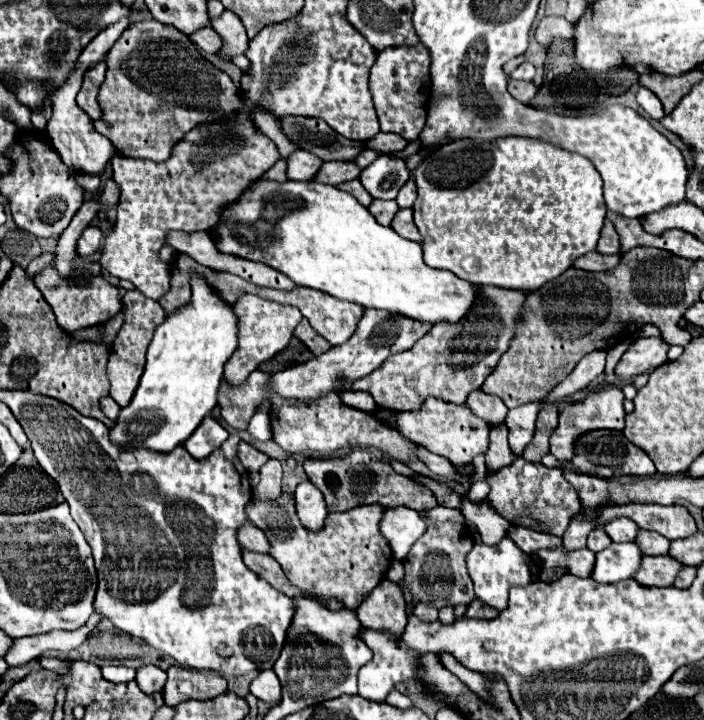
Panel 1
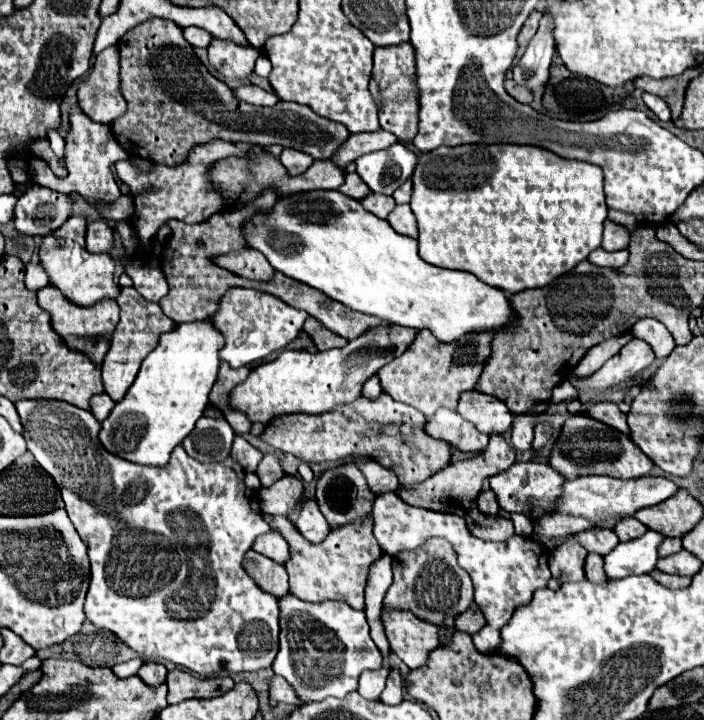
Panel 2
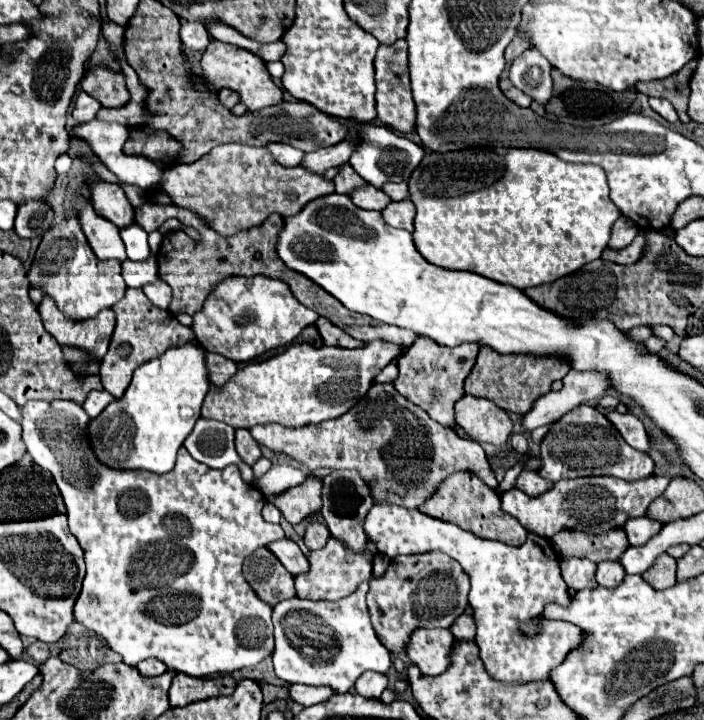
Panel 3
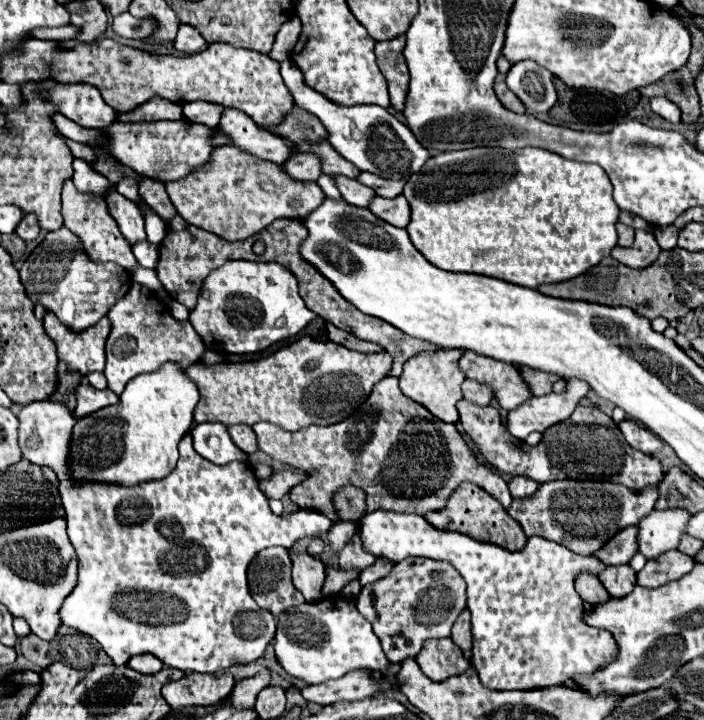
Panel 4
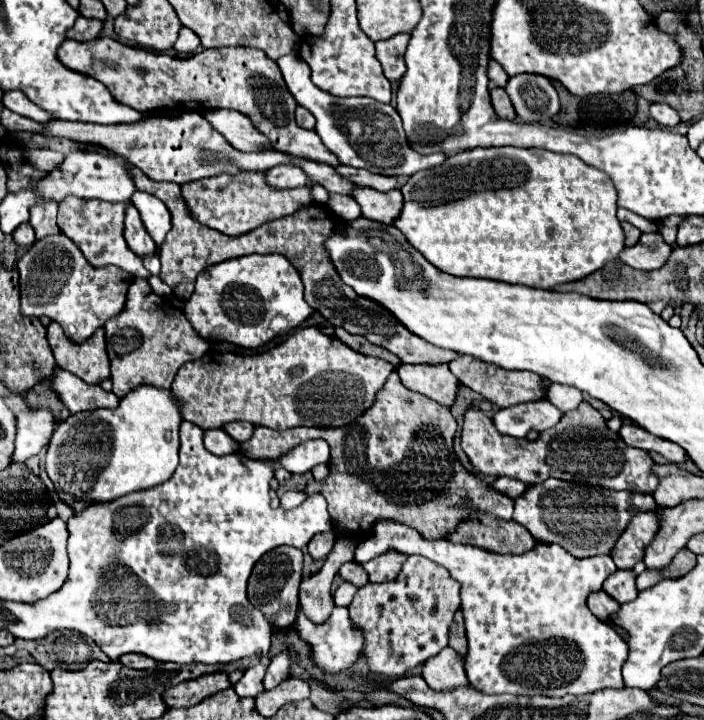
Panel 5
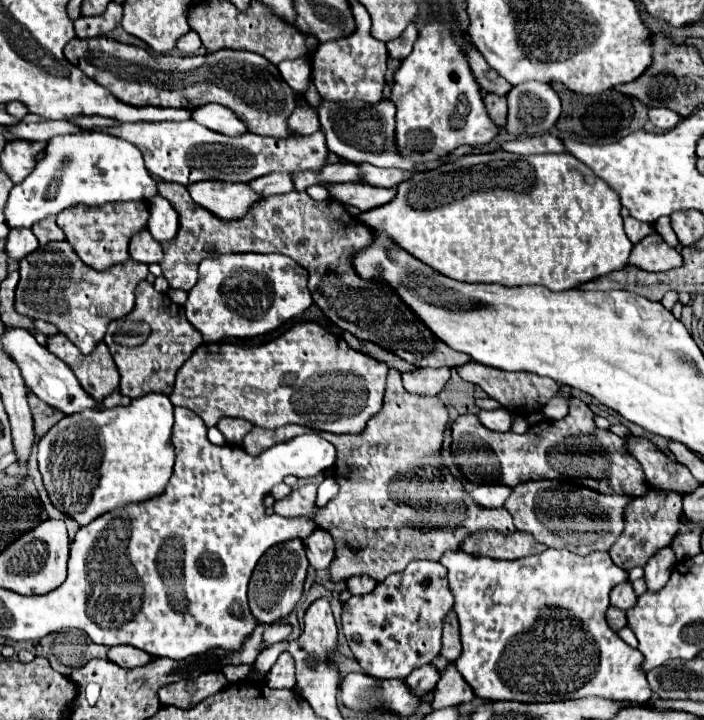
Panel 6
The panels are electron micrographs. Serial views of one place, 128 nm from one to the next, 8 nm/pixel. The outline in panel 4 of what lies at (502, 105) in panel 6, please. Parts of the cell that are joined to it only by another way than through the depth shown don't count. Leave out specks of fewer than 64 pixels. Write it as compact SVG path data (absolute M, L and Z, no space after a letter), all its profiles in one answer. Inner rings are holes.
M496 82L496 84L494 84L494 90L496 90L496 96L500 98L500 102L502 102L508 110L518 112L518 114L524 114L524 112L526 112L524 104L518 100L518 96L516 96L512 90L508 90L508 86L506 86L504 82Z

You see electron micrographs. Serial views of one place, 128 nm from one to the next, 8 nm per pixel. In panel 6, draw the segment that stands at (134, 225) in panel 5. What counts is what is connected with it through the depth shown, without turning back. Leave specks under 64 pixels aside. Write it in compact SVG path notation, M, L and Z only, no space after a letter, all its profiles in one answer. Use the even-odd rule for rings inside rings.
M140 230L136 236L130 240L130 256L138 262L152 264L162 258L162 246L156 242L148 230Z

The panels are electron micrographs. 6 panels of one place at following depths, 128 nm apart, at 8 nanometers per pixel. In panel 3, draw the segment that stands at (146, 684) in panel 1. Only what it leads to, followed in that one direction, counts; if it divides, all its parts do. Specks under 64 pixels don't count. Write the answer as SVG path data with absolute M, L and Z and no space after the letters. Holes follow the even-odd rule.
M148 658L148 660L140 662L136 668L138 668L138 672L142 676L160 676L160 674L164 674L168 670L166 664L160 664L160 660L156 660L156 658Z

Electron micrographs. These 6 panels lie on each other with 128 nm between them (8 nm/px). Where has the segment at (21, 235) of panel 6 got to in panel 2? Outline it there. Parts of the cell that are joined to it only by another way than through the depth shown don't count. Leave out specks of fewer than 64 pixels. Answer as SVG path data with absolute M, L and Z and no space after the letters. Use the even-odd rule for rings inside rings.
M28 186L14 206L16 230L28 236L48 236L60 228L72 210L74 198L44 186Z

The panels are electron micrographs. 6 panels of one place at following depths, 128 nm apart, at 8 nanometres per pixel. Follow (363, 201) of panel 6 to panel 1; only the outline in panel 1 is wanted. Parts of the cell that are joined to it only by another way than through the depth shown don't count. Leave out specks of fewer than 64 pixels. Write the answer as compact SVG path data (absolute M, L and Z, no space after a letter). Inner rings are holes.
M410 208L398 210L398 214L396 214L396 216L394 216L394 220L392 220L392 228L394 228L394 232L398 232L402 238L422 242L422 236L420 236L418 228L414 226L414 220L412 220L412 210L410 210Z

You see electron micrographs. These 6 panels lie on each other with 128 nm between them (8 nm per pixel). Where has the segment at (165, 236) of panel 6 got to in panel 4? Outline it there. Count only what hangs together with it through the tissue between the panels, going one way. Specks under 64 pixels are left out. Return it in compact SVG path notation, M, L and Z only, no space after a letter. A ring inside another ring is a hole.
M124 176L118 184L116 184L116 190L122 194L122 196L126 196L126 198L130 198L130 200L134 200L134 202L138 202L138 178L132 178L132 176ZM140 204L140 208L142 208L144 218L146 218L146 236L148 236L148 242L160 244L162 238L164 238L164 234L166 234L164 220L156 212L152 212L146 204Z

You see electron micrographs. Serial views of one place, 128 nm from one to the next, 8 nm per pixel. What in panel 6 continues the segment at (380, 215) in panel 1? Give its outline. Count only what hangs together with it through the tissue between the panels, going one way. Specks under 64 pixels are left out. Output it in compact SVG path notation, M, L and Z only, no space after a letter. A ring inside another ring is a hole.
M26 116L20 120L18 126L8 128L14 136L22 138L22 140L32 140L32 142L48 142L52 140L52 136L60 136L60 134L76 134L76 132L84 132L84 128L74 126L66 120L40 120L40 116ZM192 118L186 122L136 122L136 124L114 124L112 128L92 128L104 134L112 134L116 138L124 138L134 144L142 156L144 166L152 176L176 182L182 186L202 182L202 180L224 180L224 182L252 182L266 172L282 170L282 172L320 172L326 164L326 144L324 134L316 132L312 136L296 136L296 138L268 138L246 132L238 138L230 138L218 132L204 128Z

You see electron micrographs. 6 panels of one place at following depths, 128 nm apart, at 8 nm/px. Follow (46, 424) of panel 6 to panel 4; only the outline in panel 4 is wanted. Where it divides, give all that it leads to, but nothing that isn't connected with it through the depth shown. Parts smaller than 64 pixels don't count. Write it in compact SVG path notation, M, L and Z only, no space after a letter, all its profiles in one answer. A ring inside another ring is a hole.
M60 364L58 368L58 390L54 392L52 400L66 404L70 410L76 408L76 384L80 384L84 380L84 376L80 376L80 372L68 372L68 368L64 368L64 364Z

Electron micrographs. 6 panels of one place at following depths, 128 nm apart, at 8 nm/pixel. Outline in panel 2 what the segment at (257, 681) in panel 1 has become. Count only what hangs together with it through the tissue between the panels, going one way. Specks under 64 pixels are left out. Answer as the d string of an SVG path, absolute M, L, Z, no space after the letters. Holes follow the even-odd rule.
M272 676L270 684L268 684L268 696L270 696L270 702L276 704L276 702L286 702L286 704L298 704L298 698L296 698L296 692L286 684L284 678L280 676Z

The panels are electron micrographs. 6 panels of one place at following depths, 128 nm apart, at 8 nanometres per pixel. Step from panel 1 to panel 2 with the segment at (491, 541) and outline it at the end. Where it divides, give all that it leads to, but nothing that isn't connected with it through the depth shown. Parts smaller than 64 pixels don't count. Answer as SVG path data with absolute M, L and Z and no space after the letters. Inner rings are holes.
M355 459L355 461L376 495L397 490L399 481L392 470L382 467L374 460ZM484 490L478 494L476 498L476 508L488 516L488 518L498 518L500 516L500 508L498 508L498 502L496 502L496 496L490 492L490 490ZM517 514L517 521L514 524L515 533L521 536L531 536L533 534L533 522L526 518L524 514Z

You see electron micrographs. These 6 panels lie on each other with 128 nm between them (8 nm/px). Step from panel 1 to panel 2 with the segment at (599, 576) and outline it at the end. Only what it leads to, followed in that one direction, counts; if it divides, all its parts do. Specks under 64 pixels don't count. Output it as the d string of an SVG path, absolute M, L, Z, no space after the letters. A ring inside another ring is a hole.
M648 530L642 538L620 542L604 556L604 572L610 580L620 580L632 574L650 574L658 560L658 546L664 540L660 532Z

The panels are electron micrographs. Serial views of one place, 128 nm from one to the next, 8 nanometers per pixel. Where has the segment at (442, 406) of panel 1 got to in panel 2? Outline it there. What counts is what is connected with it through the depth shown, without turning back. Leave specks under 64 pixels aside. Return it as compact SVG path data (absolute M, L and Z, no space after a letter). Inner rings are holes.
M438 408L434 416L426 418L424 432L428 432L428 436L436 440L444 440L452 450L458 450L462 454L484 450L488 444L486 434L478 432L474 424L464 420L456 410L448 408Z

